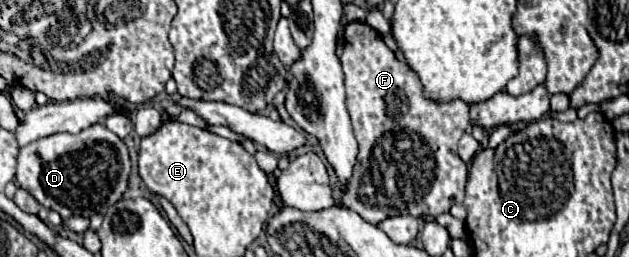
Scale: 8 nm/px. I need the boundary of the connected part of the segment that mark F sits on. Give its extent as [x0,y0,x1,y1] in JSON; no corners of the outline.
[341,23,471,225]

